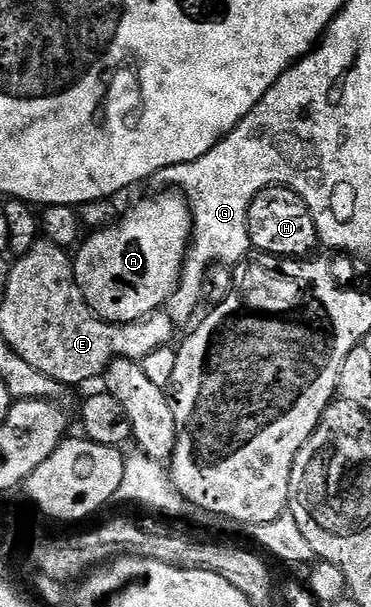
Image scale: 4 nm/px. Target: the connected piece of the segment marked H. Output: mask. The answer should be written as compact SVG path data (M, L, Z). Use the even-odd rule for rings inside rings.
M269 185L255 195L251 207L248 208L248 235L250 246L261 253L269 253L277 257L301 259L308 256L315 247L318 248L317 228L314 217L306 205L306 201L295 190L285 185Z

